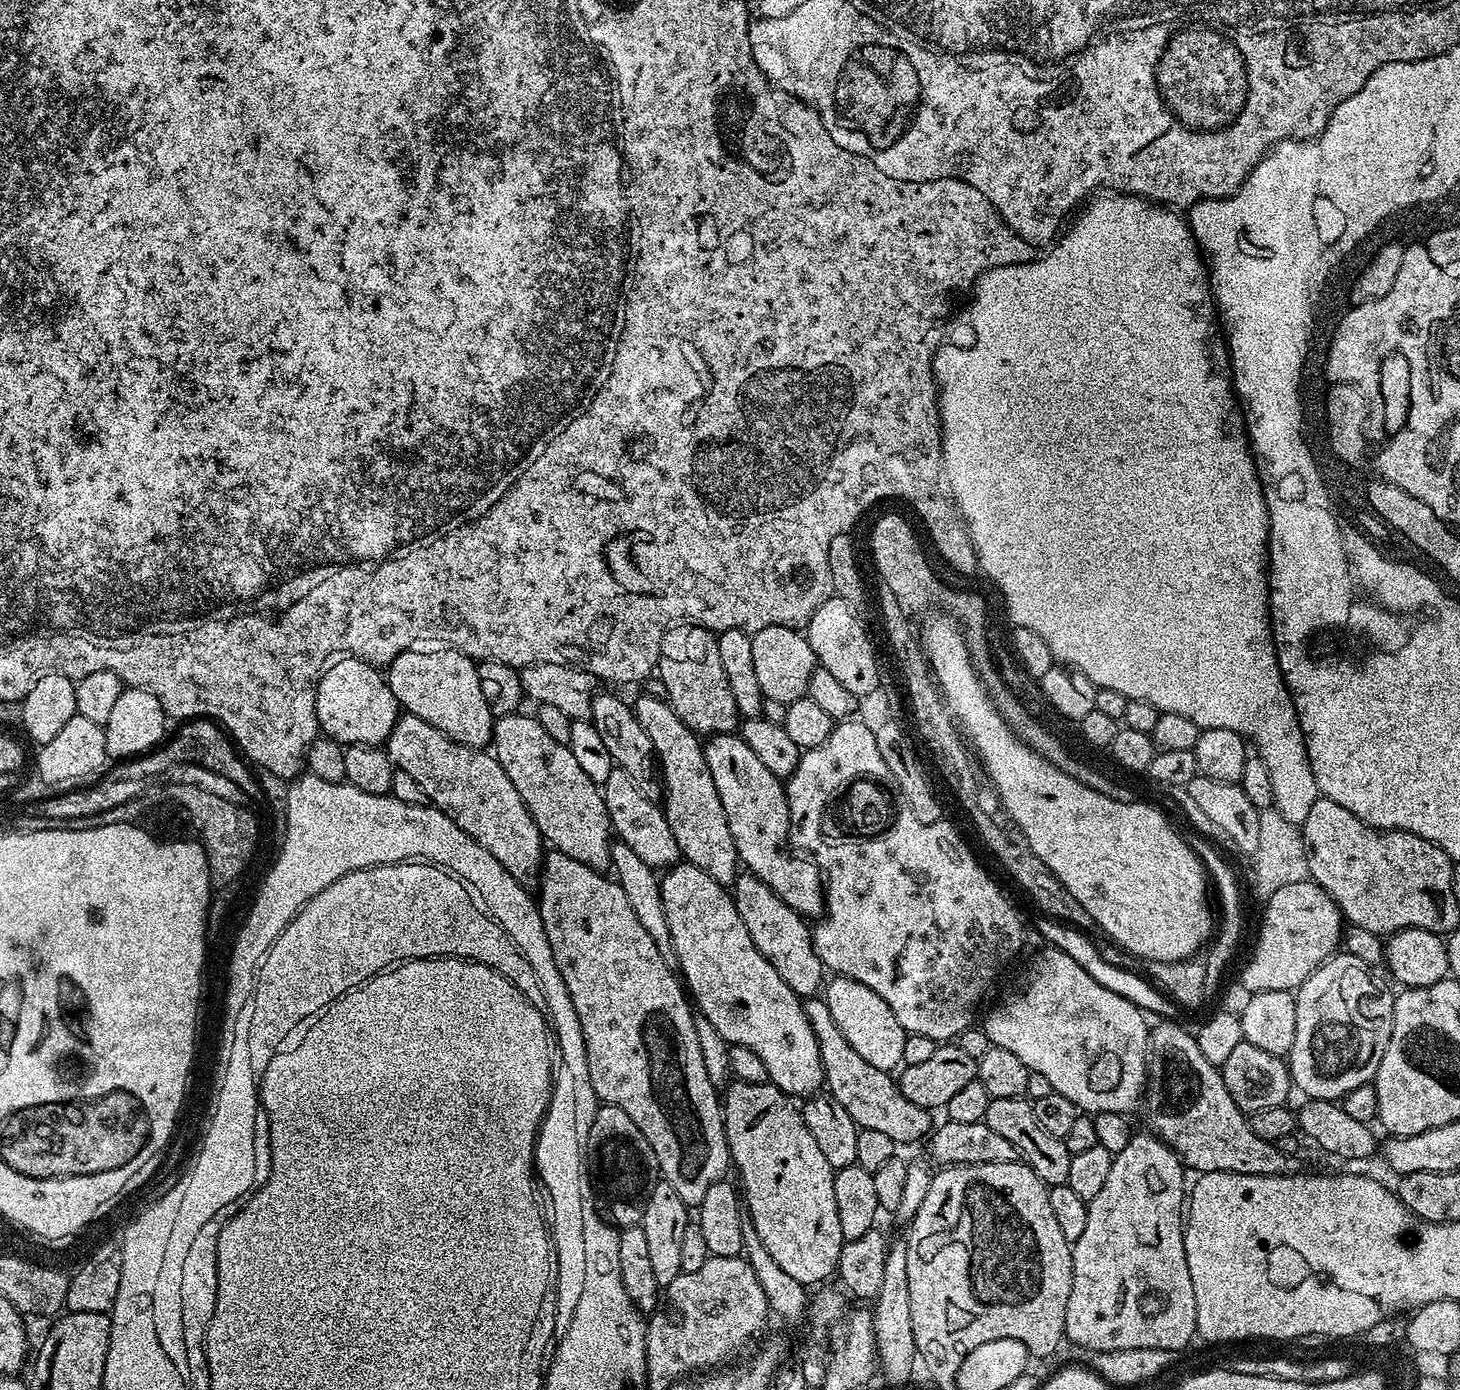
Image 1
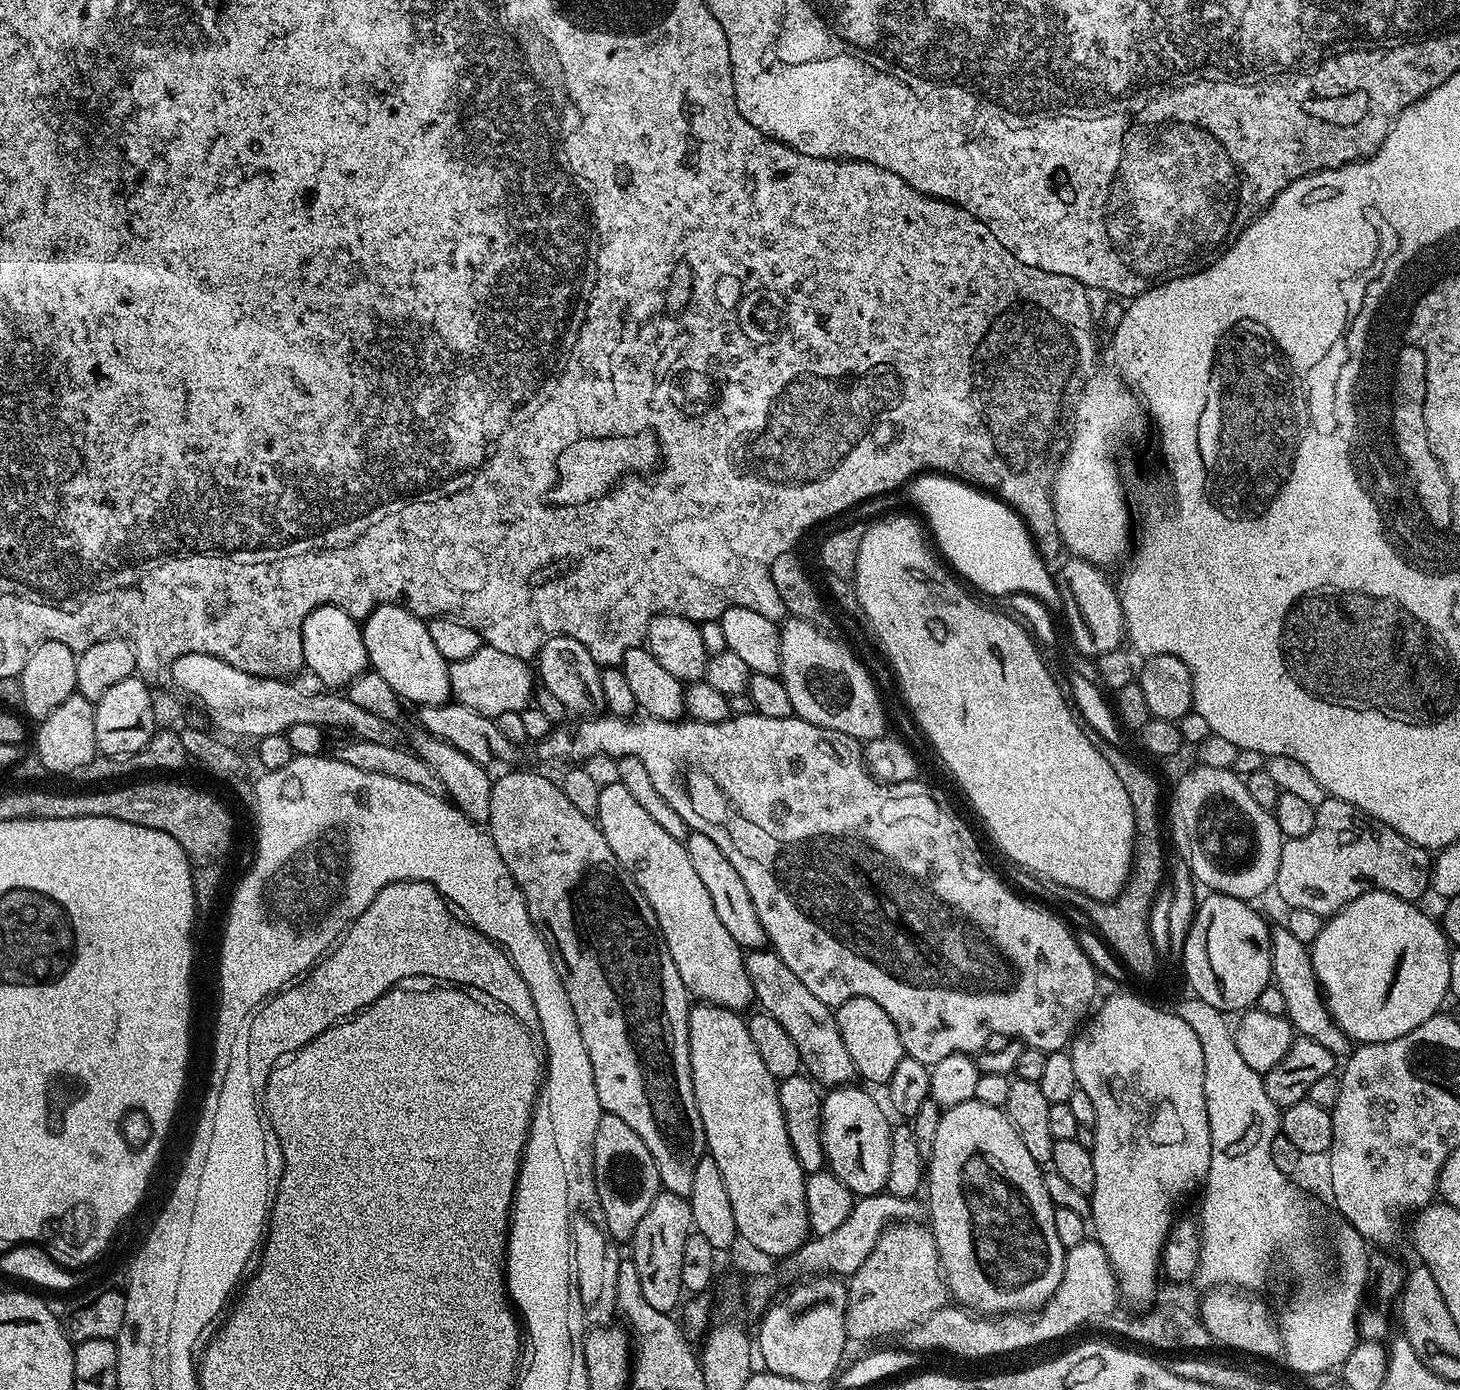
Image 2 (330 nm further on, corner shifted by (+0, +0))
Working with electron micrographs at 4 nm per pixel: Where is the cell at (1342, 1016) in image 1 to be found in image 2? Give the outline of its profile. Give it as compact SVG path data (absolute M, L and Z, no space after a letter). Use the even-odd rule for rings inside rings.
M1283 926L1273 927L1272 933L1272 979L1282 990L1286 1001L1284 1015L1288 1017L1293 1029L1306 1038L1314 1038L1322 1046L1329 1048L1333 1056L1344 1058L1349 1055L1350 1041L1346 1033L1334 1022L1324 1002L1324 994L1314 974L1312 954L1309 945L1298 942L1294 934Z

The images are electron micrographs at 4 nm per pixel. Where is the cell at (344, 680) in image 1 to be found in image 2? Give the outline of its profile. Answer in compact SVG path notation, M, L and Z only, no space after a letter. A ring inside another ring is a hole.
M333 604L315 608L302 626L304 668L312 671L328 690L344 690L363 672L369 671L368 651L361 625L346 610Z

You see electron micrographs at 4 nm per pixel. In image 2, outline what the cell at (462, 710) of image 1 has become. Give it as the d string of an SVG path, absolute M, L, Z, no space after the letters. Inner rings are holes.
M401 603L380 604L363 621L362 631L371 671L382 674L401 701L408 703L409 700L415 706L438 706L453 699L449 661L438 654L427 623L409 608Z

